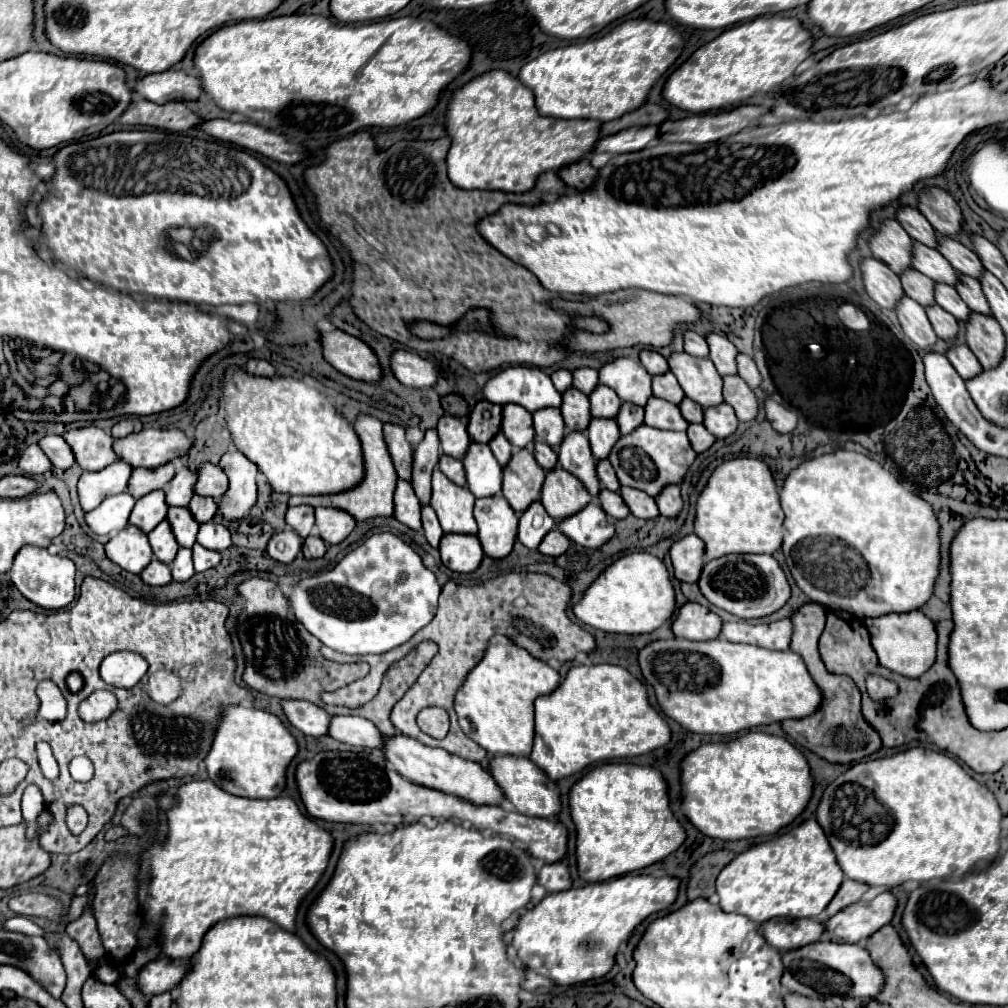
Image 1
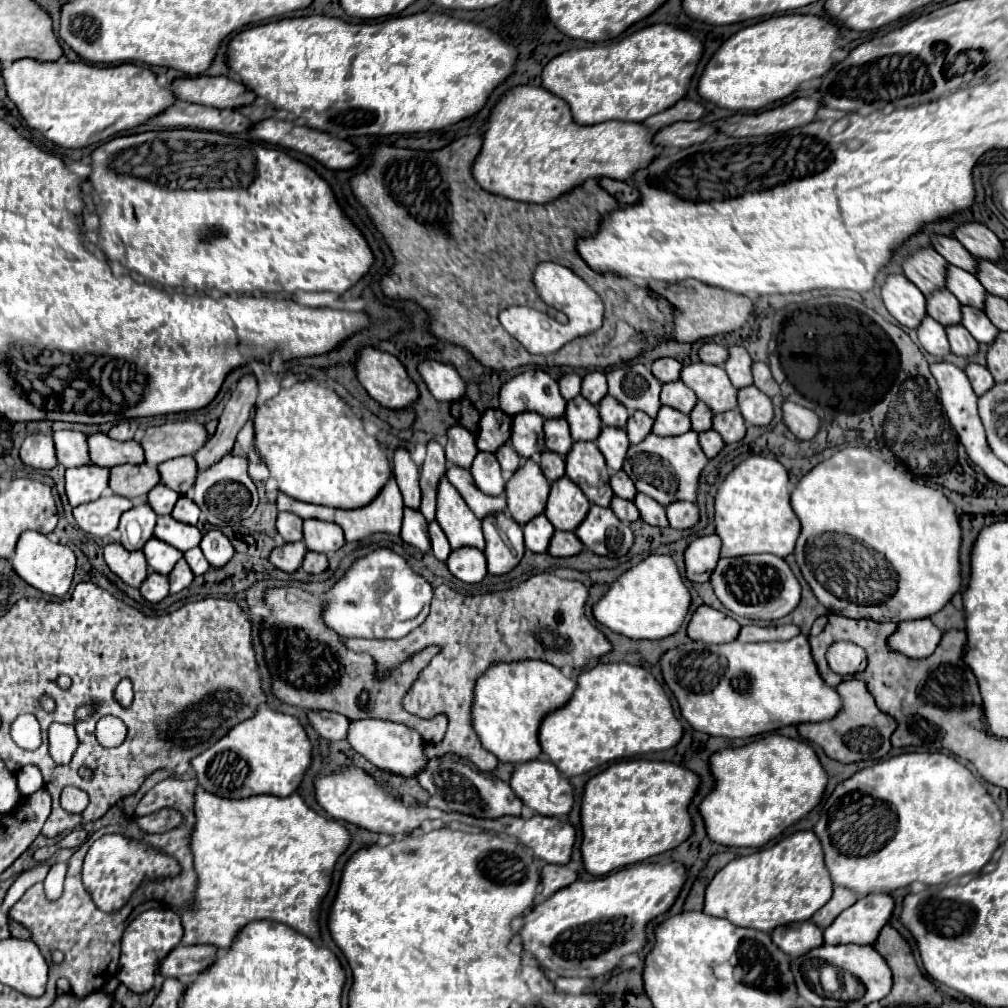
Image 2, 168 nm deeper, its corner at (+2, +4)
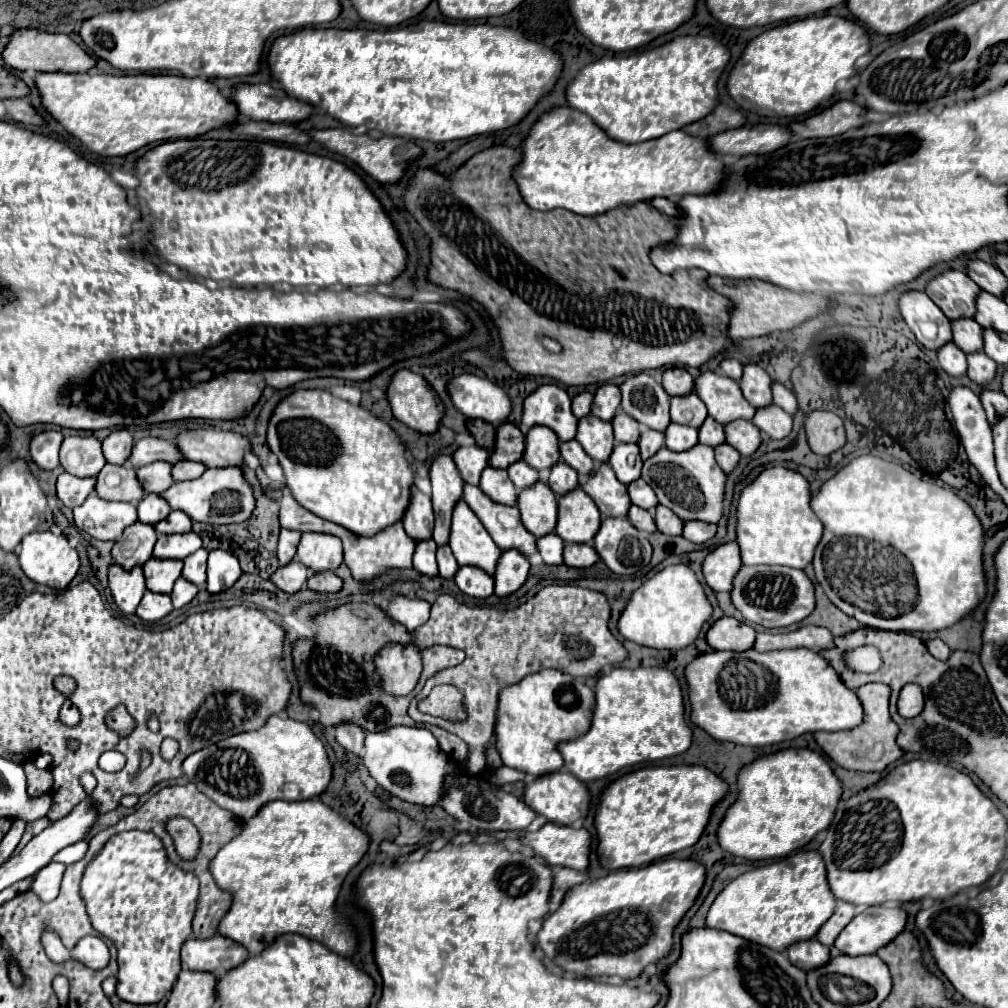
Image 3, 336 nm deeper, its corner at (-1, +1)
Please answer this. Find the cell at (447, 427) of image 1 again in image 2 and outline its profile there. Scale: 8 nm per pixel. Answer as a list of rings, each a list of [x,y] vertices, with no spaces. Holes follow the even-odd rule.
[[[455,425],[449,429],[447,437],[449,437],[447,447],[445,447],[447,461],[457,467],[469,469],[469,465],[473,463],[473,457],[479,453],[477,445],[475,445],[475,435],[471,431],[467,431],[465,427]]]

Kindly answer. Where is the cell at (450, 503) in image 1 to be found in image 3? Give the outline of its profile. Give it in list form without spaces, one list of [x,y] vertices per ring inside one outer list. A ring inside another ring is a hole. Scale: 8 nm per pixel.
[[[458,500],[454,506],[448,544],[460,566],[480,566],[488,574],[494,574],[500,548],[496,548],[492,536],[484,532],[484,526],[472,516],[472,510],[464,500]]]

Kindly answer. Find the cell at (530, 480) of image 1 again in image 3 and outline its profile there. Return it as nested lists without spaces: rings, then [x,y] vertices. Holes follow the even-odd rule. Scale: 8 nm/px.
[[[536,482],[518,494],[518,510],[524,528],[536,538],[548,534],[556,526],[556,494],[548,484]]]

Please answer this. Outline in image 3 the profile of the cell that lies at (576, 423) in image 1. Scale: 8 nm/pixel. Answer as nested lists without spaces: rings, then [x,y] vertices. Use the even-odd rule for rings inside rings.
[[[592,414],[578,420],[578,434],[576,440],[582,444],[586,454],[598,464],[606,462],[612,446],[614,446],[614,434],[610,422],[604,422]]]

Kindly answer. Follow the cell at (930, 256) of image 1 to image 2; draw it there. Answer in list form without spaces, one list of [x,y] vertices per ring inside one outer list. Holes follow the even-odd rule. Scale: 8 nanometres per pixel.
[[[949,265],[949,269],[947,269],[947,287],[963,305],[973,305],[975,309],[983,311],[987,291],[973,273],[967,273],[959,267]]]

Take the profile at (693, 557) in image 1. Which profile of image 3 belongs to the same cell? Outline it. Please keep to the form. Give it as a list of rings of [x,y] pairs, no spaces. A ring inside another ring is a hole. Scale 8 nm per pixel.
[[[724,542],[714,548],[702,562],[702,574],[706,584],[714,592],[728,592],[732,588],[732,576],[740,568],[740,548],[736,542]]]

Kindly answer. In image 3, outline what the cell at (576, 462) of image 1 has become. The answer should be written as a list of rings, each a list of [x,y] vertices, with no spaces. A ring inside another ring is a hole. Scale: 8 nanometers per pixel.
[[[604,462],[600,464],[584,482],[580,482],[580,488],[592,496],[602,516],[626,516],[628,514],[628,494],[626,486],[614,476],[612,468]]]

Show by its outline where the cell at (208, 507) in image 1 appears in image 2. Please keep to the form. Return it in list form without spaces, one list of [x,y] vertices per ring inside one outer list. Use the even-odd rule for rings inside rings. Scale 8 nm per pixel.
[[[179,497],[179,501],[177,501],[177,505],[175,505],[175,509],[173,509],[173,519],[175,521],[181,521],[181,523],[187,523],[187,525],[195,525],[197,523],[197,519],[199,519],[199,507],[193,503],[193,501],[189,501],[187,497]]]

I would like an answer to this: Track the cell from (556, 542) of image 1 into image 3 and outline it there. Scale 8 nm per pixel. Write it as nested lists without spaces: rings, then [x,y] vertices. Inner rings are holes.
[[[566,544],[564,546],[564,564],[574,568],[588,568],[598,560],[598,552],[592,544]]]

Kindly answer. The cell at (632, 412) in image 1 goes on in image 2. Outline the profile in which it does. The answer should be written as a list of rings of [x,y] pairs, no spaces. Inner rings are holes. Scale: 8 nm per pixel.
[[[641,411],[633,413],[633,415],[629,417],[629,421],[627,421],[627,435],[629,435],[631,445],[641,443],[641,441],[651,433],[651,429],[653,429],[653,419],[651,419],[651,417],[647,417],[647,415],[641,413]]]

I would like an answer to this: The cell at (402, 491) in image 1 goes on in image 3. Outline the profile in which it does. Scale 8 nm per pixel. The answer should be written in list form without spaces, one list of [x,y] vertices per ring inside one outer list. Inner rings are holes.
[[[432,538],[428,540],[418,540],[416,550],[414,550],[414,568],[426,576],[438,576],[438,566],[436,566],[436,542]]]

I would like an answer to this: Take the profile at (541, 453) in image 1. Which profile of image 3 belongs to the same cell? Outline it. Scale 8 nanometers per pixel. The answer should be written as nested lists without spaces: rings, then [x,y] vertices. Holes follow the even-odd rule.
[[[558,462],[552,466],[550,470],[550,478],[548,478],[548,486],[552,488],[552,492],[556,496],[562,496],[564,492],[570,492],[572,488],[578,486],[578,474],[574,468],[570,468],[564,462]]]

